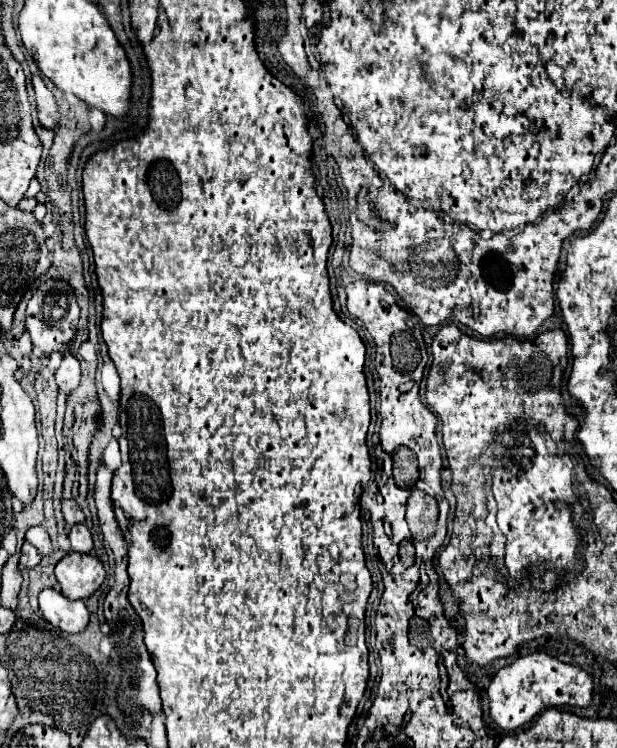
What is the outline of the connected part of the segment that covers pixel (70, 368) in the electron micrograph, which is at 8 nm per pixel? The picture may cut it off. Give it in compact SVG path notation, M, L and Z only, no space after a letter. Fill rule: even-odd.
M64 354L60 368L56 370L56 384L60 390L76 390L80 384L80 362L72 354Z

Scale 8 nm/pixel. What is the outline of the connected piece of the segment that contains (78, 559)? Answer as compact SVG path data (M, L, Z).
M68 552L56 564L56 578L60 590L70 600L86 600L92 596L104 582L104 566L92 554Z

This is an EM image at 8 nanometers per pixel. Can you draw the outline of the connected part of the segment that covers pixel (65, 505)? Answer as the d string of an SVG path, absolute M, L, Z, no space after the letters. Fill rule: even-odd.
M62 500L62 514L68 524L78 524L84 522L84 512L76 504L76 500Z

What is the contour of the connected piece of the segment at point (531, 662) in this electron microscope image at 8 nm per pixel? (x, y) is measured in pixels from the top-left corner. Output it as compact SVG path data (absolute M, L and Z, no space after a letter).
M534 652L514 660L510 666L498 670L488 686L488 700L490 700L490 720L502 730L516 730L542 710L550 706L580 706L586 708L592 704L594 698L594 678L578 666L564 664L546 652Z

